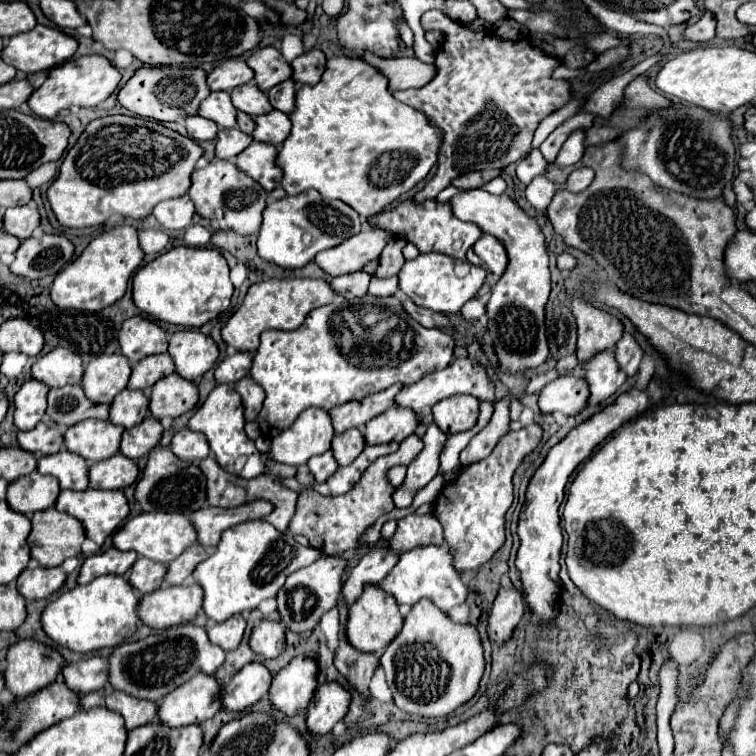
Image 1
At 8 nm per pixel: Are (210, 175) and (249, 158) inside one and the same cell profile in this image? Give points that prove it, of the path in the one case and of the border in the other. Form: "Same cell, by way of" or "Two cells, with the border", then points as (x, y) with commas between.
Two cells, with the border (234, 162), (236, 167), (246, 172), (259, 184), (262, 184), (268, 193)

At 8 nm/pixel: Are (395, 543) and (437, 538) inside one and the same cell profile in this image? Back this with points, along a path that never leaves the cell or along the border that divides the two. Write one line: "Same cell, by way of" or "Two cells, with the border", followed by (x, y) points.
Same cell, by way of (424, 530), (436, 526)

